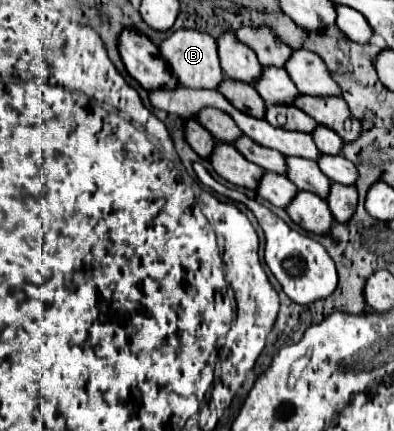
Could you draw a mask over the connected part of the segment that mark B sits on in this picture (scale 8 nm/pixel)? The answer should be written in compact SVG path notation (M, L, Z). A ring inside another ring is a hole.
M177 29L161 41L159 57L165 61L171 75L175 75L175 79L183 87L217 89L217 85L223 79L223 71L217 57L217 43L209 33L195 31L195 29Z

